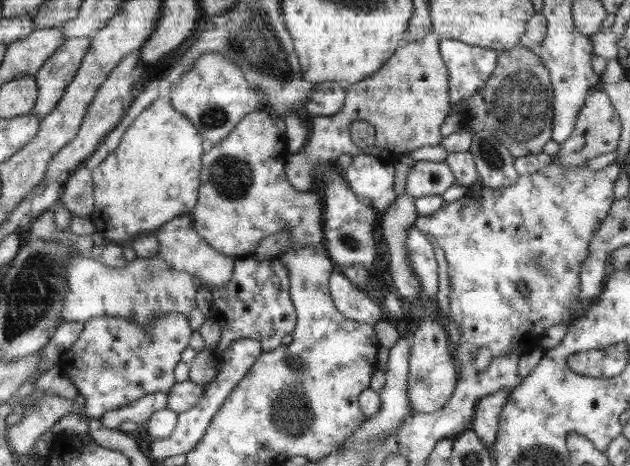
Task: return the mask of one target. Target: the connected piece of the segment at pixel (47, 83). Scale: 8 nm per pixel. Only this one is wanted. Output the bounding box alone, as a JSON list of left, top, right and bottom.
[32,35,90,118]

